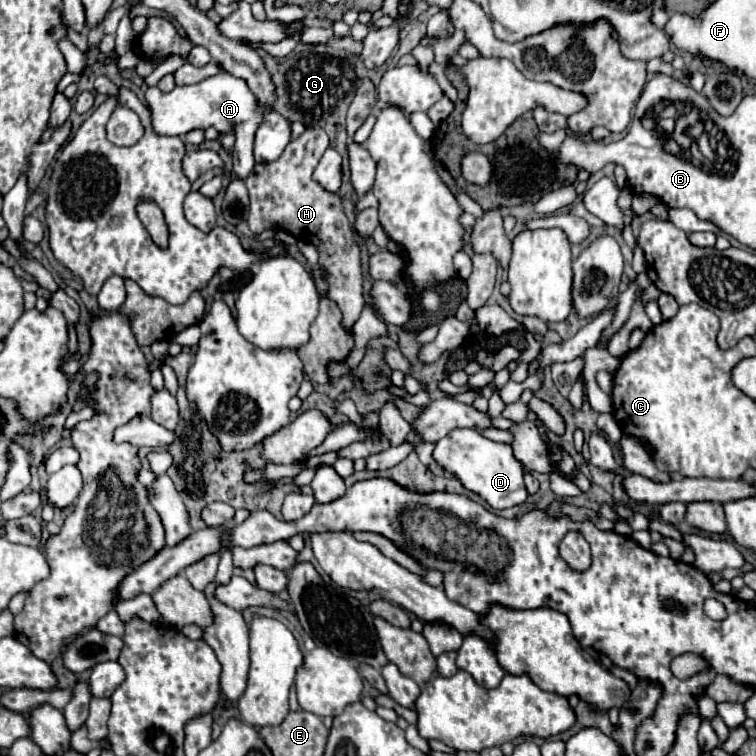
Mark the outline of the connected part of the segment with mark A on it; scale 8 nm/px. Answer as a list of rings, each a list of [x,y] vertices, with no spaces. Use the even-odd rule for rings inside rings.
[[[218,73],[208,77],[196,85],[174,87],[170,93],[162,93],[157,86],[148,87],[145,92],[148,109],[152,113],[152,125],[158,135],[186,135],[192,129],[208,129],[216,127],[220,135],[234,133],[236,135],[236,151],[234,151],[234,173],[240,179],[246,179],[254,167],[252,143],[254,133],[262,121],[262,109],[242,79],[232,77],[230,73]]]

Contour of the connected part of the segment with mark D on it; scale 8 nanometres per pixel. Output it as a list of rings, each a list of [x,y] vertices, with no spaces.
[[[454,429],[442,437],[434,447],[434,461],[450,471],[466,489],[478,493],[492,509],[508,509],[526,501],[528,491],[522,475],[524,467],[516,461],[514,451],[506,443],[496,443],[476,429]]]

